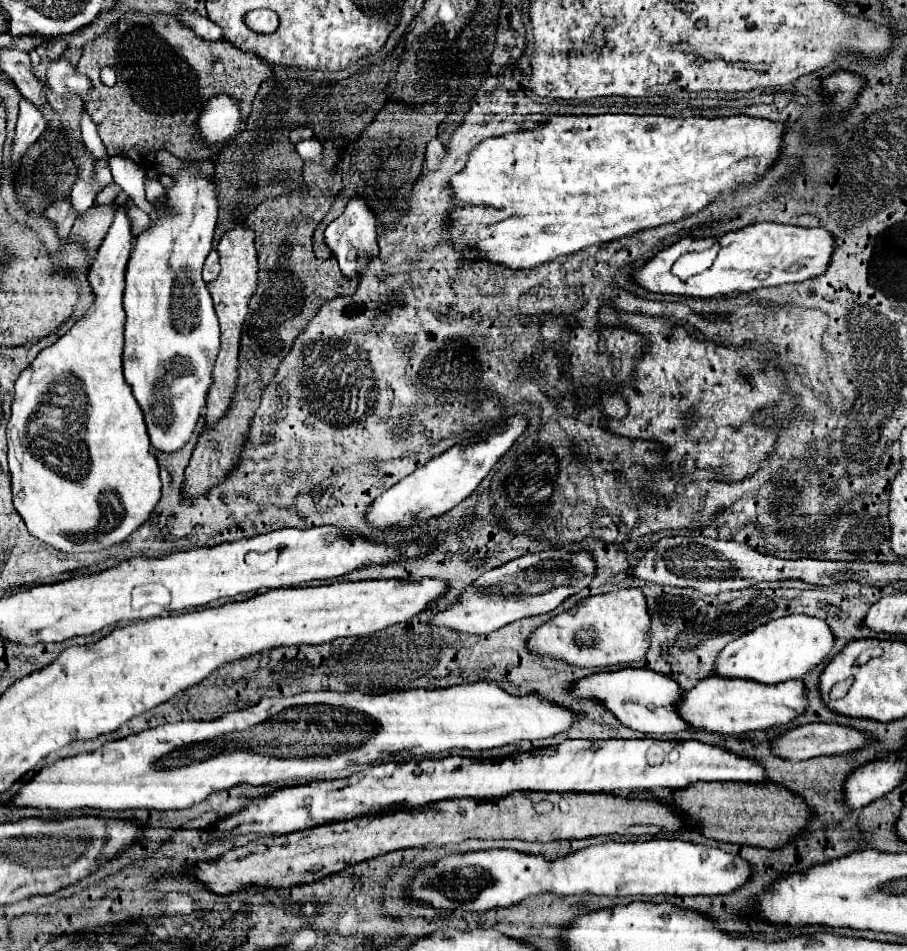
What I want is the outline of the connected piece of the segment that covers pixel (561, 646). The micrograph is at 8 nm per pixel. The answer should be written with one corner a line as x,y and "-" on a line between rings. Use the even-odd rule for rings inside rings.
626,588
626,590
616,590
608,594
598,594
598,596
588,596
586,600
578,602
574,608
554,616
546,624
542,624
534,636
528,638
528,650
534,656
546,656
550,654
552,658
562,658
568,664
574,666
626,666
630,662
638,662
644,658
644,654
650,648
650,616
648,616
648,606
646,598
640,588

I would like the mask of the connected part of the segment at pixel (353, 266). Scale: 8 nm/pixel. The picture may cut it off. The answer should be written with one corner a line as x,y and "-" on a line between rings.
356,196
348,202
344,214
340,214
324,232
326,236
326,244
330,246
330,250
334,252
334,256
340,262
340,270
342,274
346,274
346,278
354,278
362,272
362,266
370,262
370,258
374,258
374,254
378,254
378,244
376,244
376,218
370,212
366,200
362,196

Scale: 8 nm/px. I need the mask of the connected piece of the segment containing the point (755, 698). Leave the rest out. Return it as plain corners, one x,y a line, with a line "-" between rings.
704,678
692,690
686,690
676,702
678,716
698,732
734,734
750,730
766,730
770,726
788,724
806,708
802,680
782,682
778,686
758,686
758,682
730,682
728,678

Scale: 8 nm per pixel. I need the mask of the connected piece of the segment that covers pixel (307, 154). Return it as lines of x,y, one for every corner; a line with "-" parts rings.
316,138
300,140
298,142
298,154
302,160
318,160
318,158
322,158
322,144

